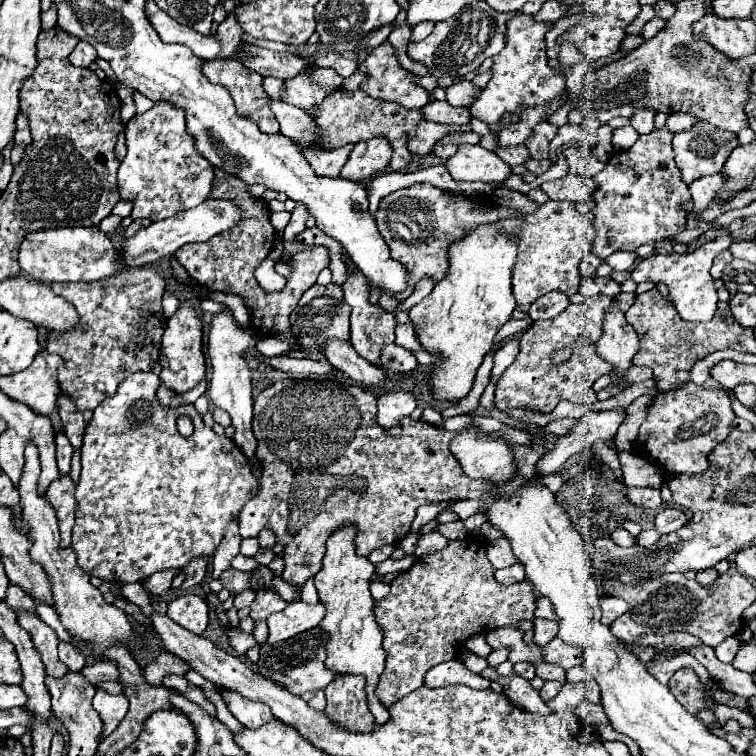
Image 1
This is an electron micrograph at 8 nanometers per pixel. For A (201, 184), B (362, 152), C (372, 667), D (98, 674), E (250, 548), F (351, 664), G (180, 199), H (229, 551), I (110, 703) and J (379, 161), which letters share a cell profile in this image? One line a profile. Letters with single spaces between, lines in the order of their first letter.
A G
B J
C F
D
E
H
I

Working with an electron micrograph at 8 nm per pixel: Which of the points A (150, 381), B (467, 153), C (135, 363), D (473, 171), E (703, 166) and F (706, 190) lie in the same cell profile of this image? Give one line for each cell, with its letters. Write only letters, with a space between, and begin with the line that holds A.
A
B D
C
E
F

